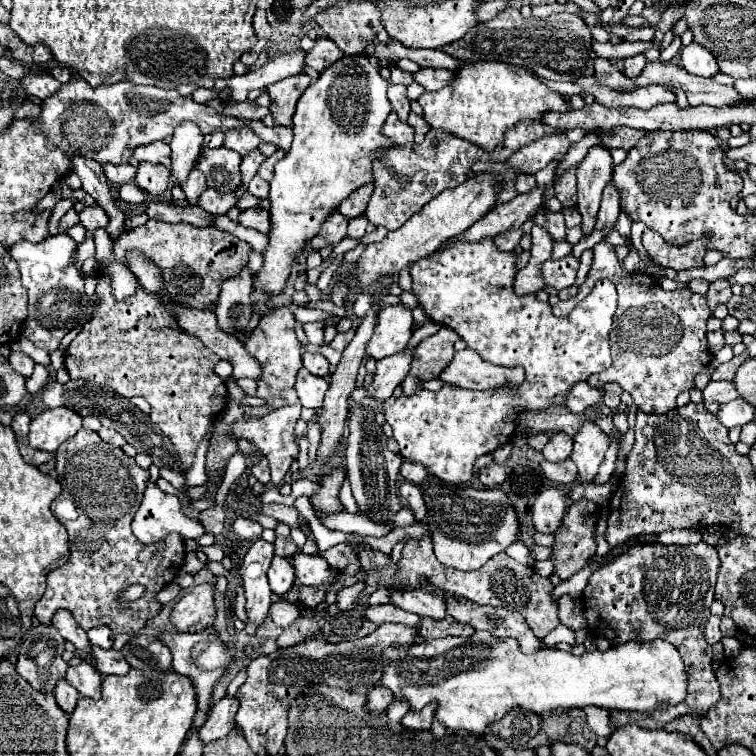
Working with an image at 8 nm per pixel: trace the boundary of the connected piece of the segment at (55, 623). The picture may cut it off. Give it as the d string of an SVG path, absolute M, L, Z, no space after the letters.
M58 609L58 611L54 613L54 617L52 617L52 627L54 627L64 639L72 641L72 643L76 645L76 649L84 651L84 657L82 657L84 661L92 663L92 659L90 659L90 655L88 655L88 645L90 645L90 641L88 641L88 637L86 637L86 633L78 627L78 623L72 619L72 613L70 613L68 609Z

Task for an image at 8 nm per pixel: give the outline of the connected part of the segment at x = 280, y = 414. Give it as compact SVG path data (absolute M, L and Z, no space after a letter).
M298 402L296 405L290 405L290 407L280 407L280 409L264 415L262 419L248 419L248 421L240 419L238 423L234 423L230 427L230 433L234 433L236 439L244 437L244 439L256 443L258 449L268 457L270 469L272 469L272 485L278 485L284 479L290 463L298 459L300 445L298 445L298 437L294 433L294 427L296 427L296 421L300 417L301 410L302 405Z

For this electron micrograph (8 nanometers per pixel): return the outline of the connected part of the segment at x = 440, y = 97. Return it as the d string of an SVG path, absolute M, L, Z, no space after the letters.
M478 61L458 67L450 85L434 93L424 91L418 103L432 129L448 131L486 151L492 151L502 141L504 131L520 119L538 119L548 111L568 109L562 95L548 89L528 69L500 61Z

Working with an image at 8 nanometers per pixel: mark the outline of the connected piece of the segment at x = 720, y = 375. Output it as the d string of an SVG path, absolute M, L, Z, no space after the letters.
M744 351L742 355L732 357L728 363L722 363L722 365L720 365L720 367L716 367L716 371L712 373L712 379L714 379L714 381L730 381L730 379L732 379L732 375L734 375L734 371L736 371L736 365L744 363L748 357L750 357L750 355Z

